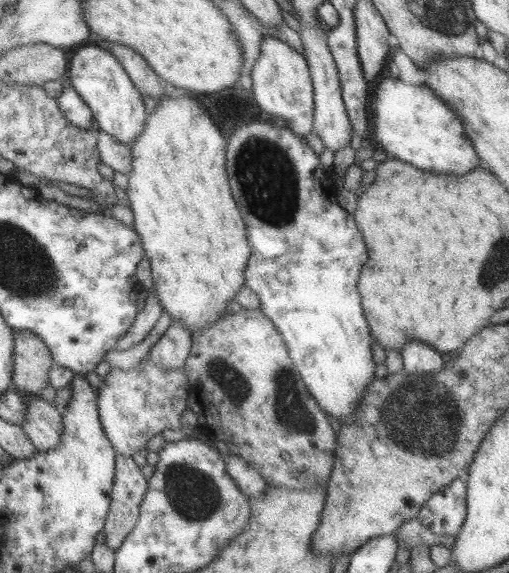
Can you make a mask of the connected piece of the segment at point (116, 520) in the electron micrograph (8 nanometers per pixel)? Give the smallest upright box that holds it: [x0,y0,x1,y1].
[101,455,147,551]

